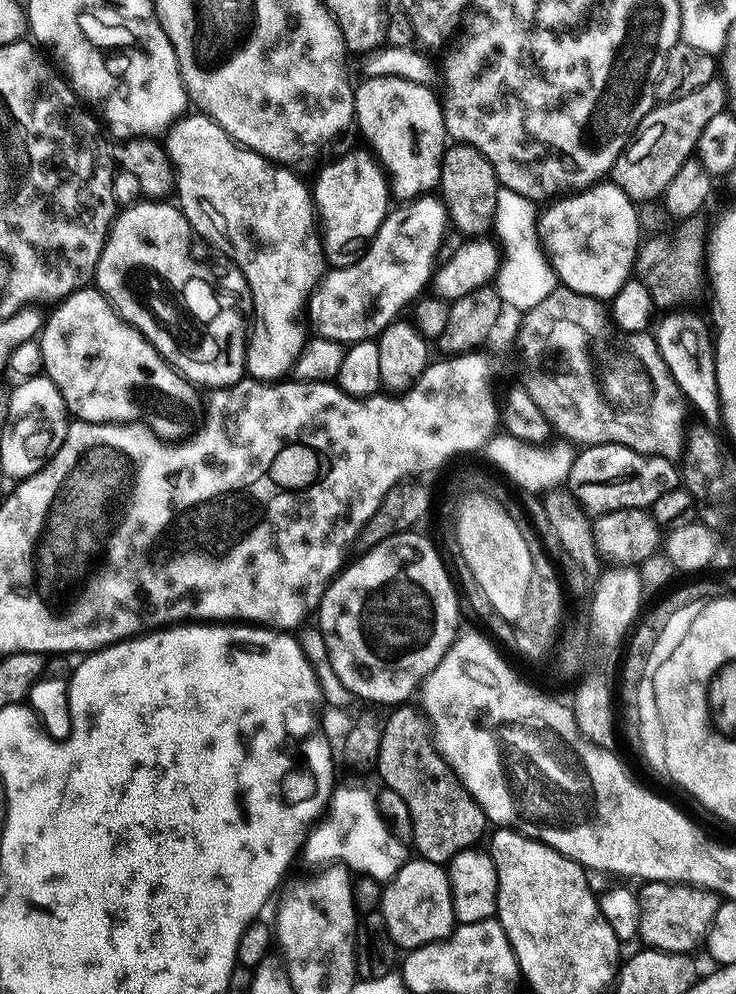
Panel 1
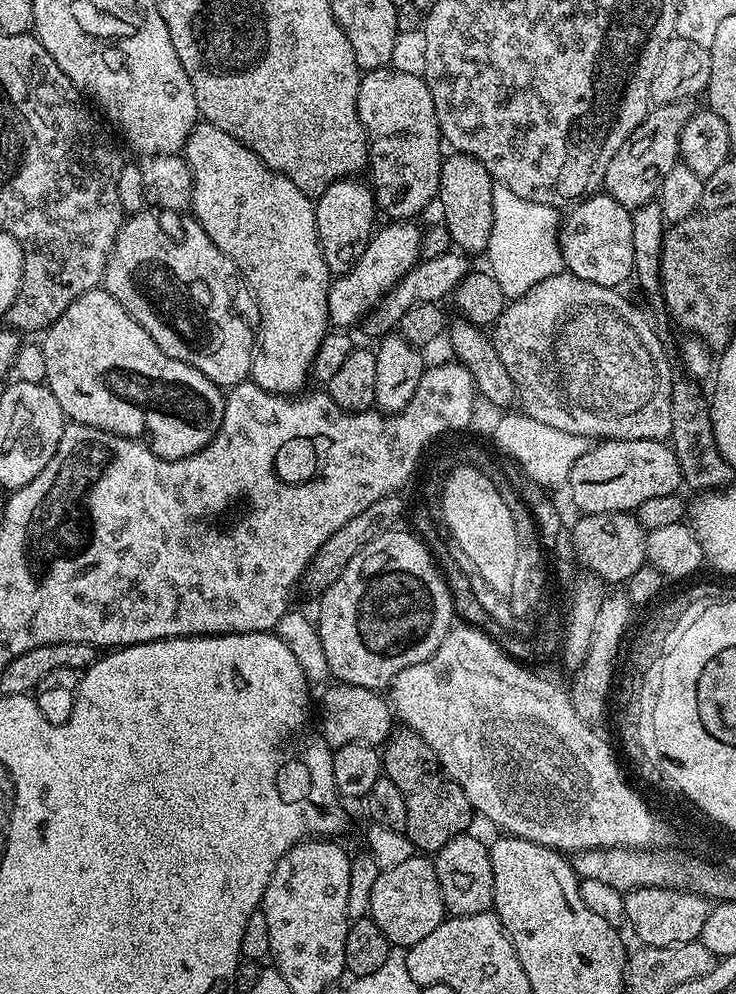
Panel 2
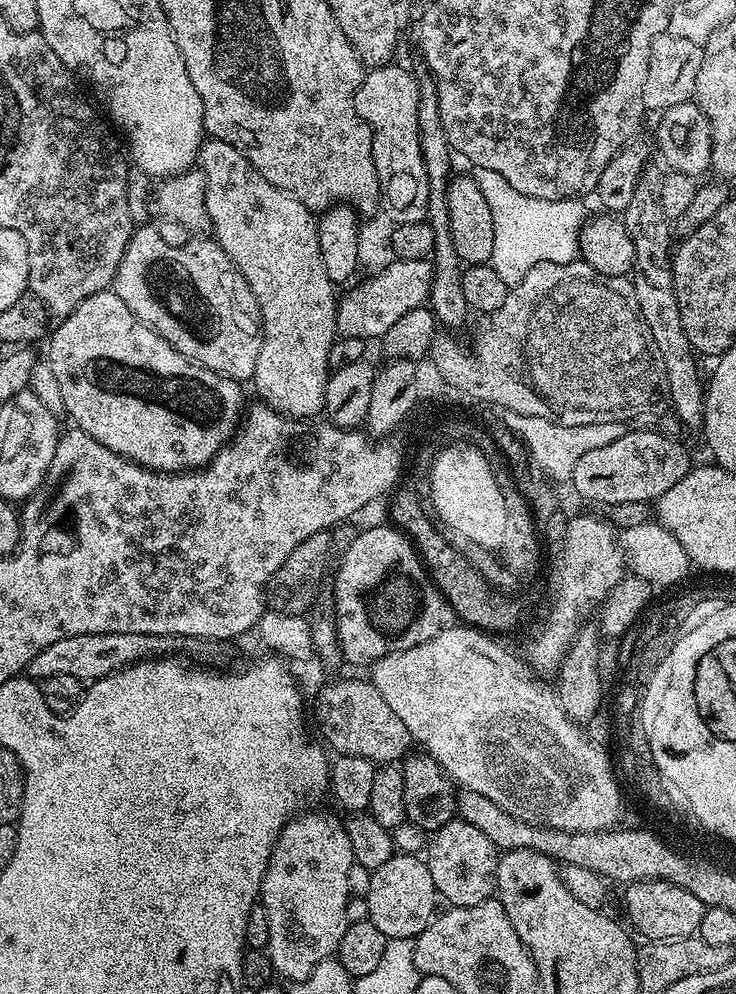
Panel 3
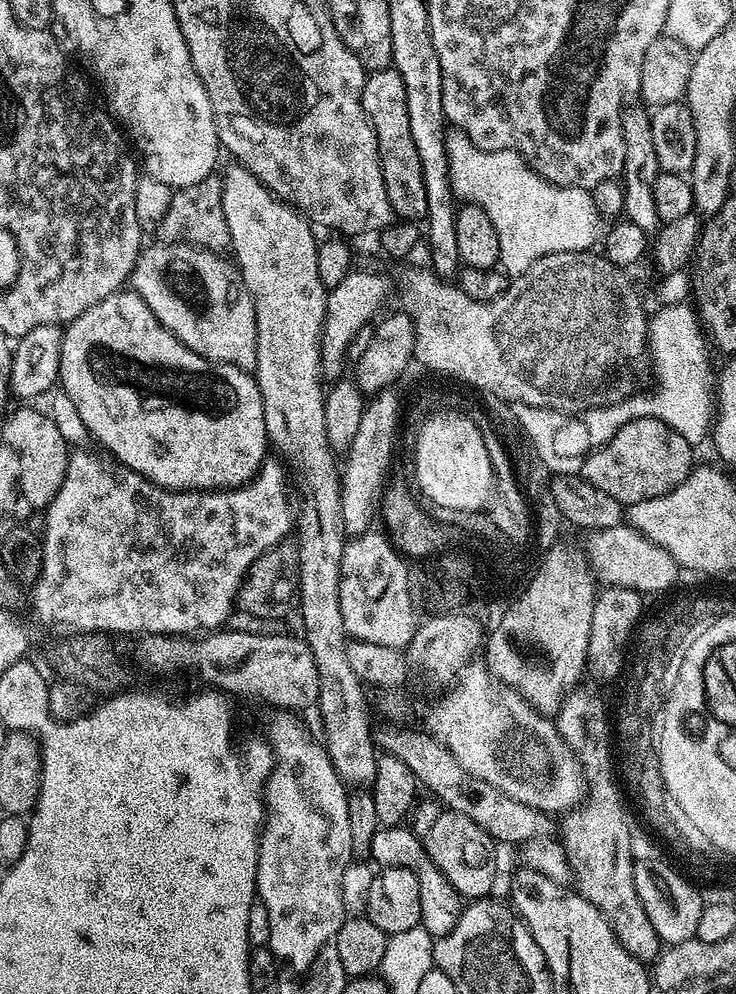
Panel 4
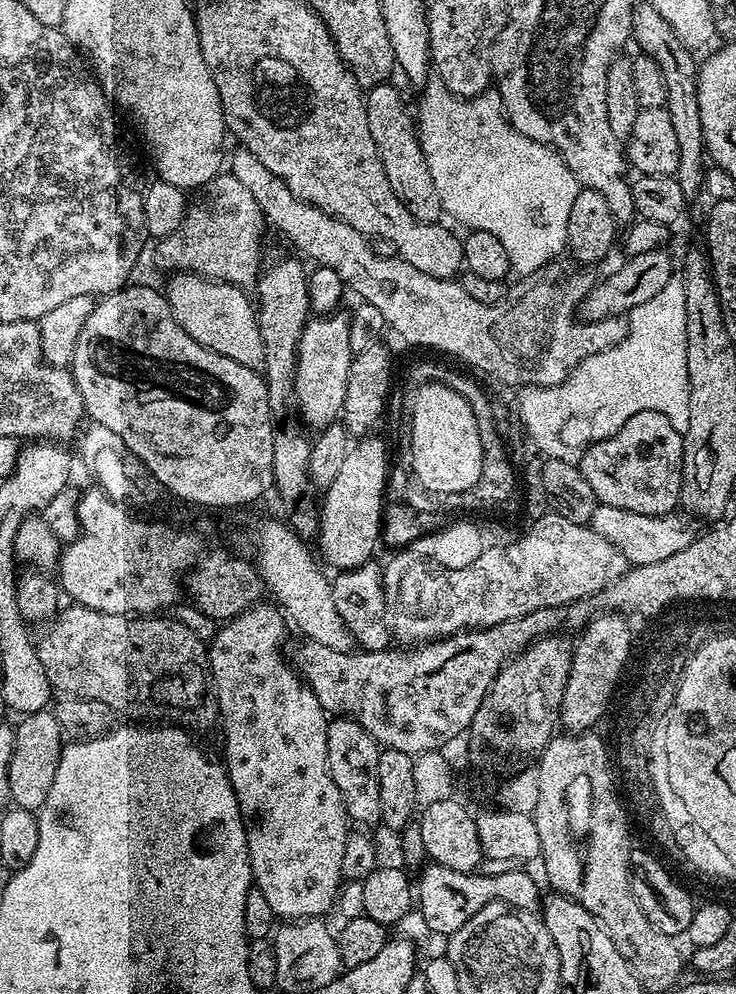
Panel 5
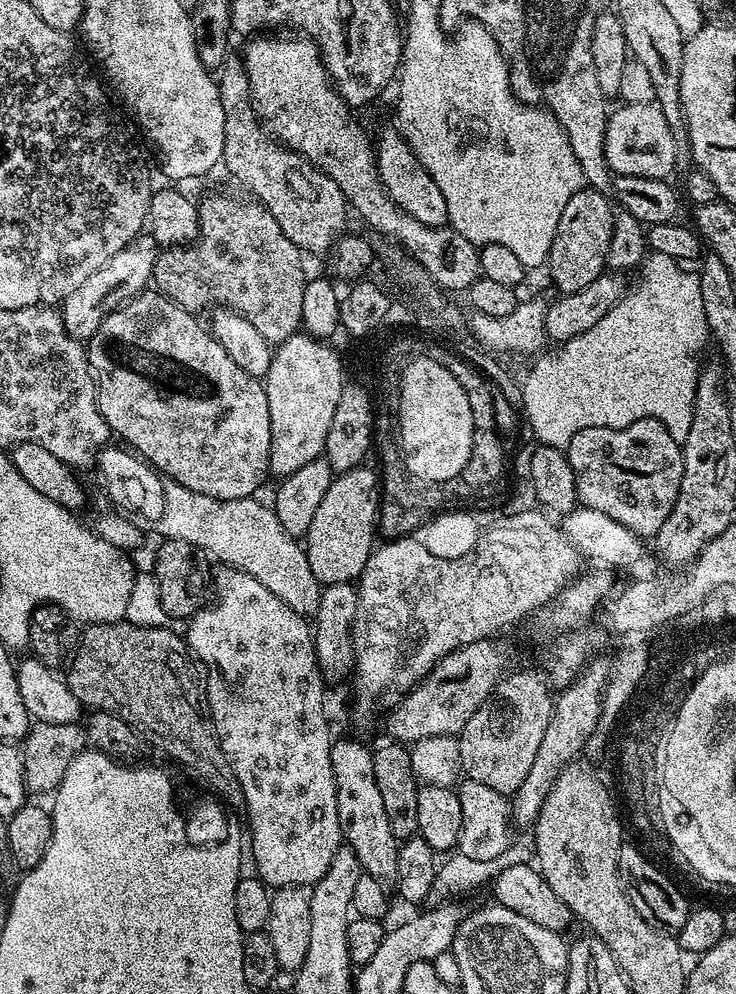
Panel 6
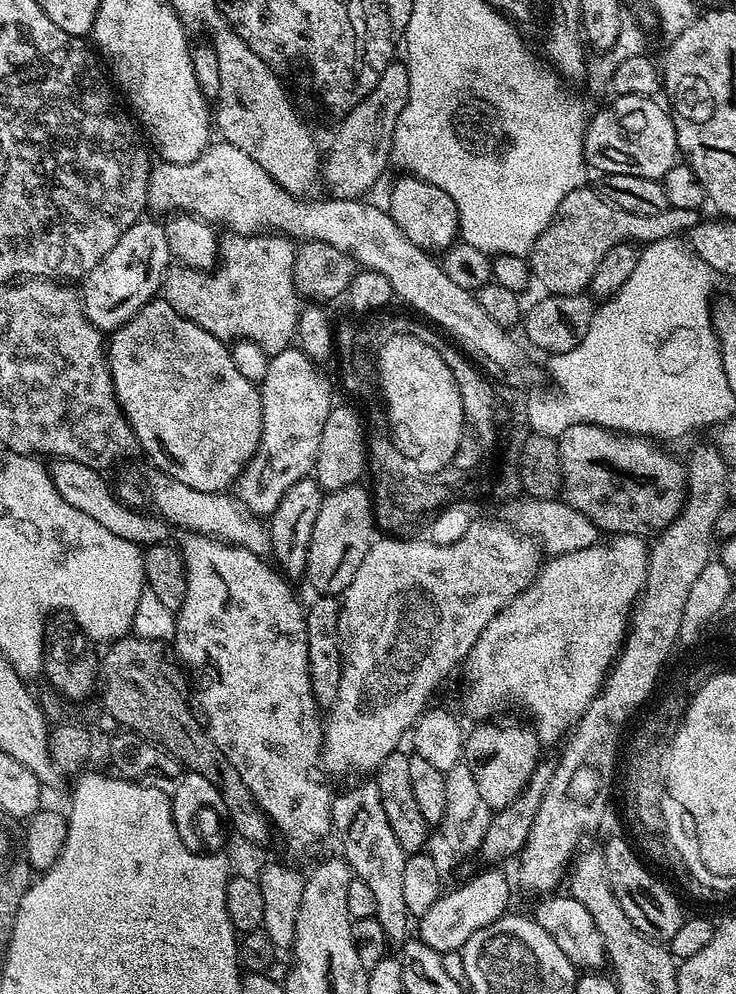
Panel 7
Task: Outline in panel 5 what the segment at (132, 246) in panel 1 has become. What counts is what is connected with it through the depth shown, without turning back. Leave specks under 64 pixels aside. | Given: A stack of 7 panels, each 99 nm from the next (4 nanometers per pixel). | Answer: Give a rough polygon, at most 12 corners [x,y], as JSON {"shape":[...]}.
{"shape":[[176,274],[166,299],[204,348],[264,363],[245,289]]}

